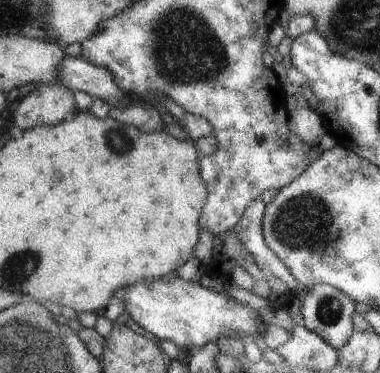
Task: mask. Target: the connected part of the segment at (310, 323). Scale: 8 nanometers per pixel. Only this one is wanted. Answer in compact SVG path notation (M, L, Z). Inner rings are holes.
M327 284L299 291L299 298L302 302L302 328L319 336L338 352L354 330L351 316L355 304Z

